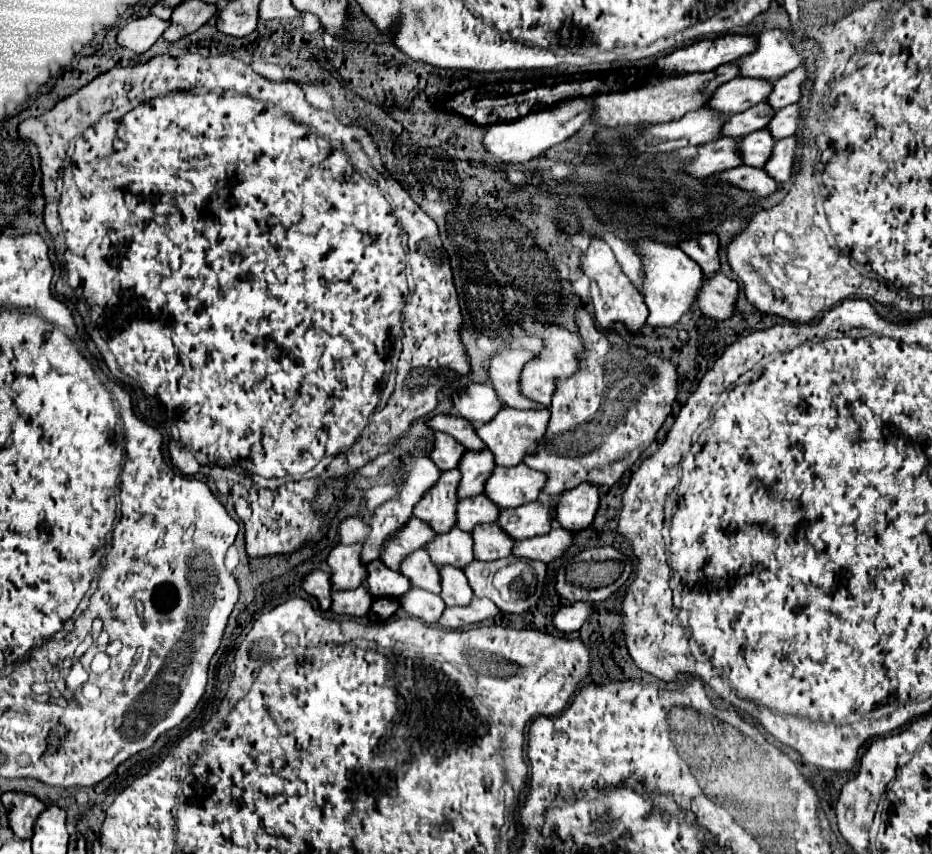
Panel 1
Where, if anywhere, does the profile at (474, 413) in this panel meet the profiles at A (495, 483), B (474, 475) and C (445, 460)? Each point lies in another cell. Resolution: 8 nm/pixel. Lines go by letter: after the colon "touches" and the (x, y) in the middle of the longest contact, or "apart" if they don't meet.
A: apart
B: apart
C: apart

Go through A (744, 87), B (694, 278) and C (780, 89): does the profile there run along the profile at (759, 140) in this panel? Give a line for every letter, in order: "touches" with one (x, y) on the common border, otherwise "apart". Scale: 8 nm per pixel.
A: apart
B: apart
C: apart

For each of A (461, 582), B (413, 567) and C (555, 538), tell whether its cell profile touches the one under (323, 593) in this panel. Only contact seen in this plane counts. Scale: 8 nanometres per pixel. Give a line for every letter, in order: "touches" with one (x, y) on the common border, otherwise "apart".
A: apart
B: apart
C: apart

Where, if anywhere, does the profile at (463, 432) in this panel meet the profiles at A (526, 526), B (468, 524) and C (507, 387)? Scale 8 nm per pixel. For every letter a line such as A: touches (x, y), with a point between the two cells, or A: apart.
A: apart
B: apart
C: apart

